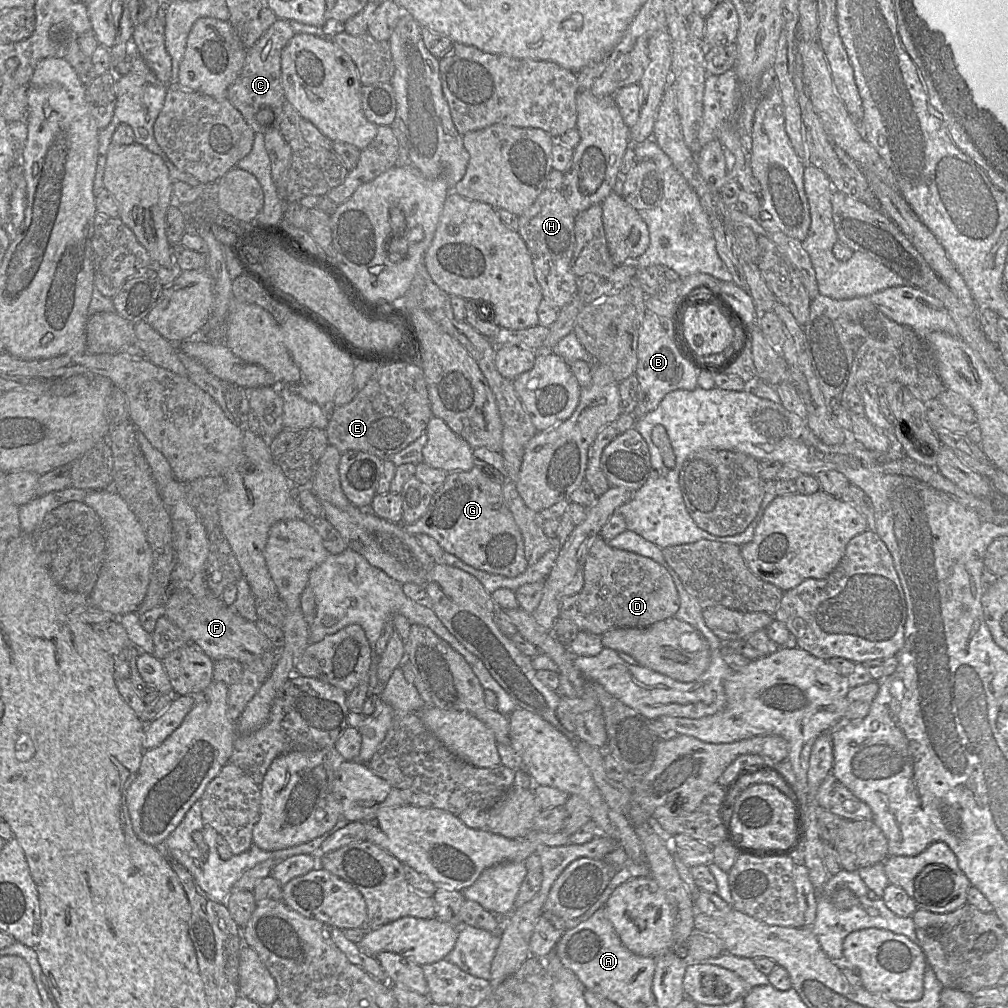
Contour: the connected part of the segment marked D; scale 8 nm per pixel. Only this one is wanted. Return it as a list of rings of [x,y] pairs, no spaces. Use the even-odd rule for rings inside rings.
[[[600,536],[589,548],[583,578],[582,589],[562,600],[559,616],[592,634],[618,627],[648,627],[674,617],[680,607],[678,590],[665,567],[649,557],[613,548]]]

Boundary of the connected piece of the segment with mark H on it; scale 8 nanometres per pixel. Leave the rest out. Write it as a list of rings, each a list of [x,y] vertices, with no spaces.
[[[544,189],[518,218],[518,232],[531,255],[535,277],[543,299],[561,309],[577,295],[578,277],[571,270],[575,249],[575,213],[560,190]]]

